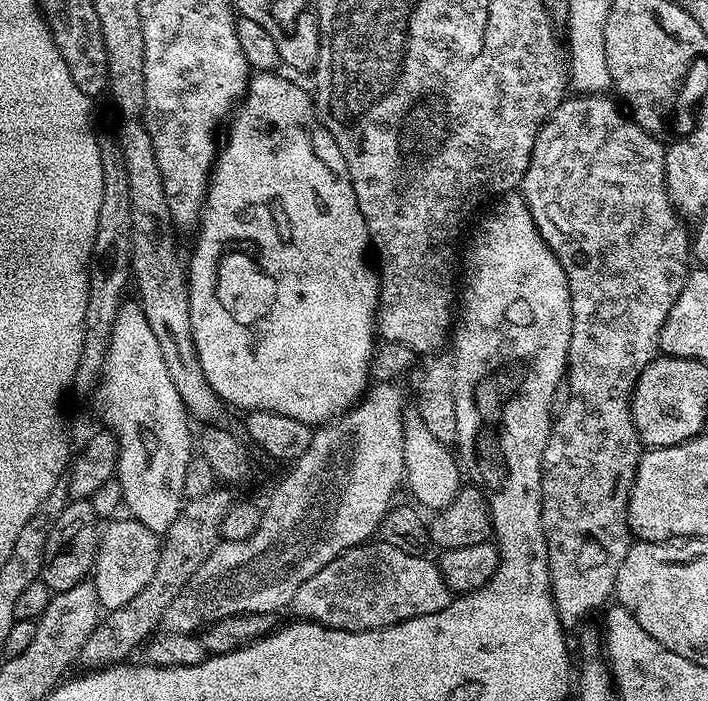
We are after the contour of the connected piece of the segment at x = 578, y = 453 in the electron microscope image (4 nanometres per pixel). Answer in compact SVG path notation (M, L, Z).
M572 94L564 99L559 104L552 115L545 120L543 126L540 127L540 133L536 139L536 145L532 151L532 157L530 158L530 166L526 170L524 175L524 181L520 184L519 191L524 197L526 206L530 210L530 214L534 218L534 222L538 226L538 230L542 234L542 238L546 242L546 246L550 246L550 250L558 258L558 262L562 266L562 270L566 274L568 279L568 289L570 290L570 306L572 307L572 337L570 338L570 350L568 351L568 367L566 369L566 379L570 384L570 402L567 403L567 407L563 410L560 416L555 417L552 433L550 438L546 442L546 450L544 451L544 461L542 462L542 526L544 527L544 537L546 538L546 546L548 547L548 573L550 574L550 586L552 587L552 601L556 607L556 613L560 619L560 624L566 630L572 630L572 628L579 629L581 625L585 623L584 619L591 614L595 608L603 609L605 605L609 603L610 597L616 591L616 575L618 574L618 566L622 566L622 558L626 558L630 547L630 533L628 530L628 495L632 489L632 483L636 477L636 467L640 461L642 455L642 445L640 443L640 436L636 432L636 427L632 421L632 391L636 389L636 383L638 378L642 374L642 370L646 370L646 366L655 360L660 352L660 335L662 334L662 326L666 326L666 318L670 314L670 306L674 306L674 302L678 302L678 294L682 294L682 286L688 281L688 274L690 271L690 228L687 228L685 221L682 219L679 212L677 212L675 206L672 204L672 199L668 193L668 187L666 186L666 162L664 161L664 153L666 151L665 145L661 143L657 137L650 135L646 130L642 130L637 126L636 121L629 118L623 111L622 113L616 109L617 101L615 99L607 100L609 97L604 94Z

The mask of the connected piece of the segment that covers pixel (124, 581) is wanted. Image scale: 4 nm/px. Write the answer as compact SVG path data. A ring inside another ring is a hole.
M113 519L103 529L100 546L96 550L96 566L90 577L96 587L98 602L104 610L126 606L126 602L130 602L130 598L134 598L134 594L138 594L138 590L142 590L142 586L150 582L160 557L162 540L157 533L142 526L140 520L120 519Z

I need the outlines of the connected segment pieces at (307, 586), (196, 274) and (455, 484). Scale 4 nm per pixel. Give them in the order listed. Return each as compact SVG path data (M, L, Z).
M383 542L355 544L353 548L347 548L338 558L334 558L326 566L322 566L322 570L318 570L318 574L313 574L310 578L306 578L306 582L302 582L302 586L298 586L298 590L294 590L294 598L290 605L291 611L296 611L295 615L301 620L311 620L313 624L321 624L327 628L346 630L347 632L378 630L386 626L394 626L398 622L406 622L410 618L418 618L422 614L438 614L438 610L446 610L446 606L450 606L450 602L454 599L454 593L446 586L444 576L440 572L439 563L435 559L428 559L427 555L411 556L410 554L405 554L402 550L397 550L394 546Z
M275 71L259 72L249 79L248 90L244 93L244 99L240 101L231 117L228 128L228 141L223 141L222 147L216 153L216 163L212 165L212 174L208 182L208 195L204 198L204 211L201 212L198 221L200 233L196 236L196 249L192 252L192 261L186 264L186 275L188 278L188 301L190 302L190 326L194 336L194 346L198 358L202 362L202 374L206 374L206 382L215 390L225 405L236 408L244 408L245 413L257 412L258 410L270 410L274 414L286 414L286 418L298 418L298 422L309 426L323 426L338 416L344 415L361 396L364 395L370 384L369 368L372 364L373 351L378 344L378 333L376 331L376 307L380 305L380 277L377 269L368 265L370 260L370 241L366 222L362 218L362 210L358 210L358 198L354 194L354 186L350 182L350 174L346 170L346 158L342 158L342 150L338 150L338 142L326 130L326 126L316 114L316 105L313 97L308 96L292 80L284 76L278 76Z
M408 410L404 413L402 454L404 455L406 488L412 491L413 498L411 497L411 499L424 510L429 510L428 508L439 510L450 506L450 502L454 502L454 498L462 487L461 465L458 463L453 449L449 445L438 442L438 438L434 438L434 434L430 434L430 430L426 430L426 422L422 422L422 418L415 410Z

